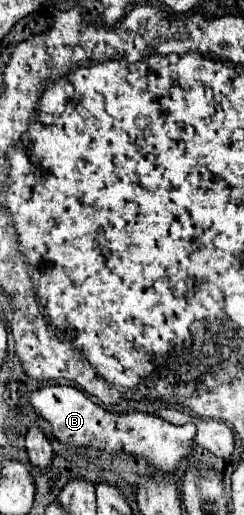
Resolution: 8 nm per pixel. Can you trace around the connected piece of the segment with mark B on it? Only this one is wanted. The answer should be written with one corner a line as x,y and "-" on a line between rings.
46,386
42,390
32,392
30,396
32,408
52,424
54,436
72,446
92,446
108,452
128,452
134,456
146,458
152,466
162,472
174,472
178,462
192,452
192,438
196,434
194,424
174,426
158,416
126,410
126,412
110,412
104,406
92,402
82,390
72,386

